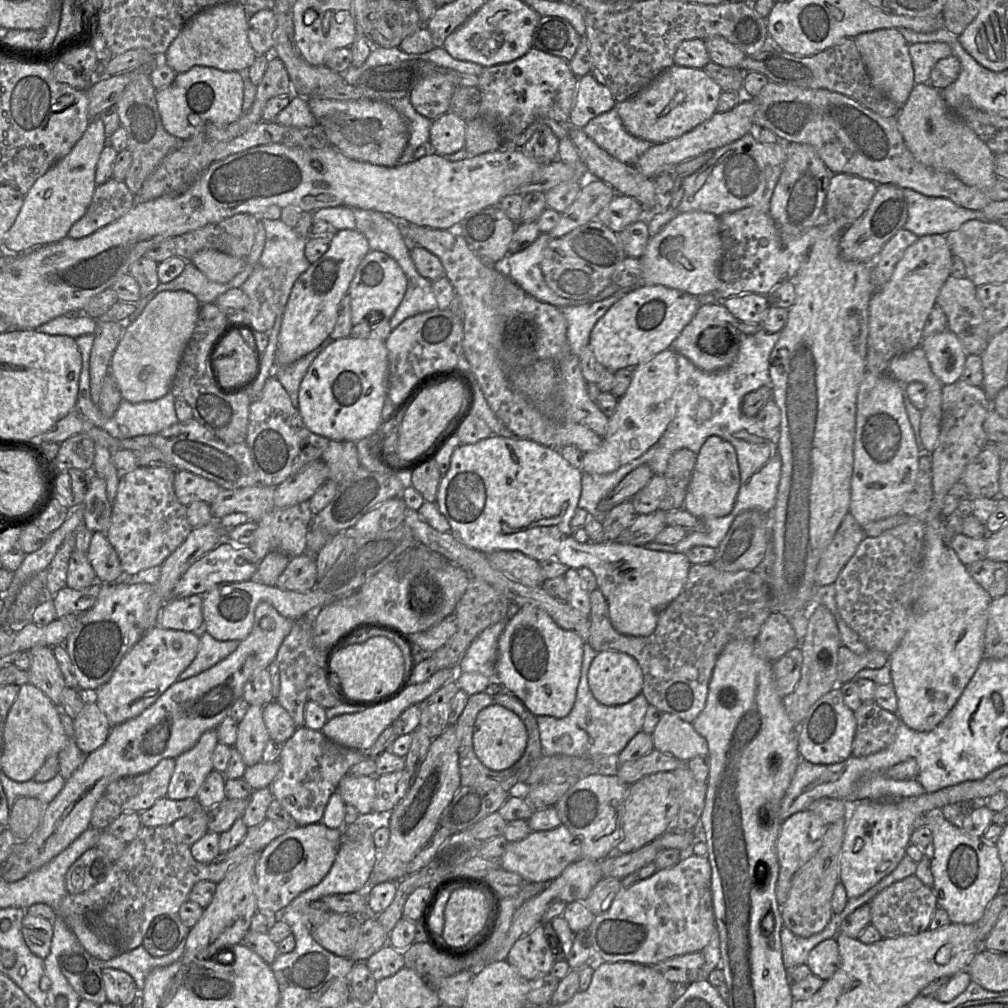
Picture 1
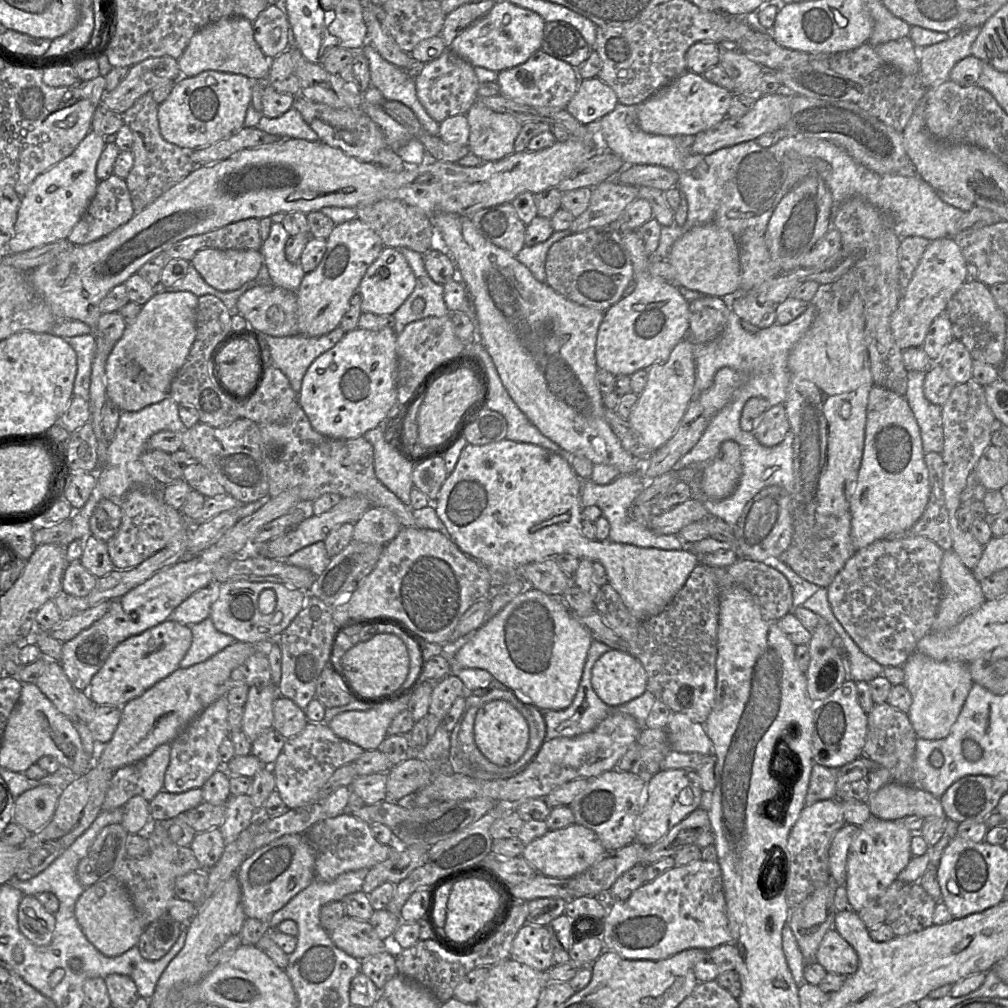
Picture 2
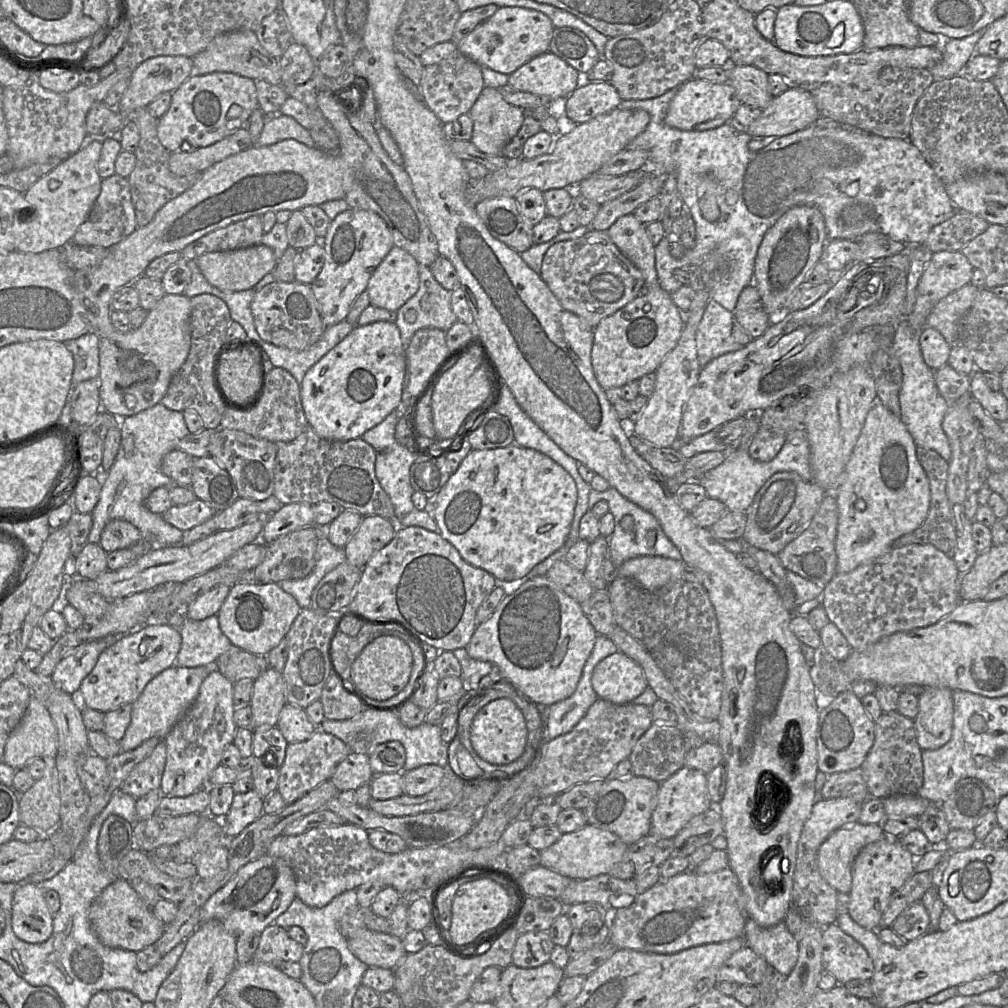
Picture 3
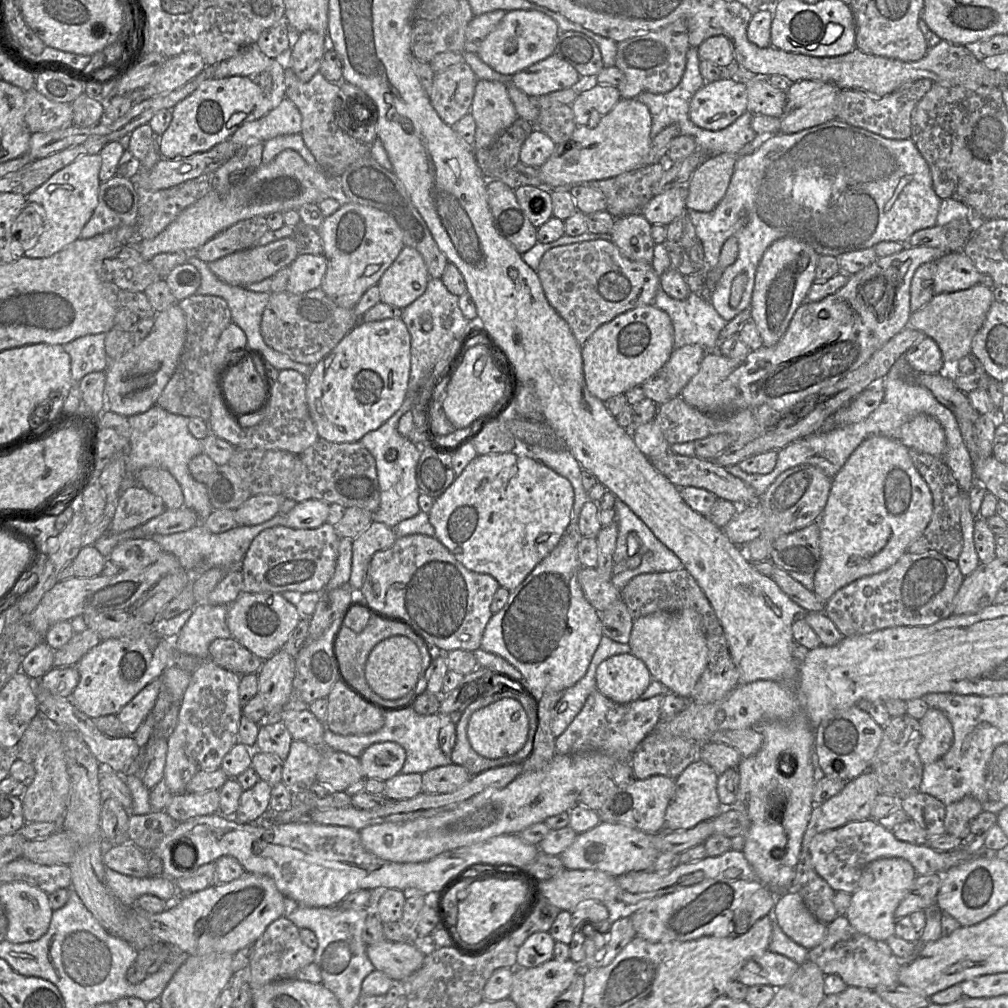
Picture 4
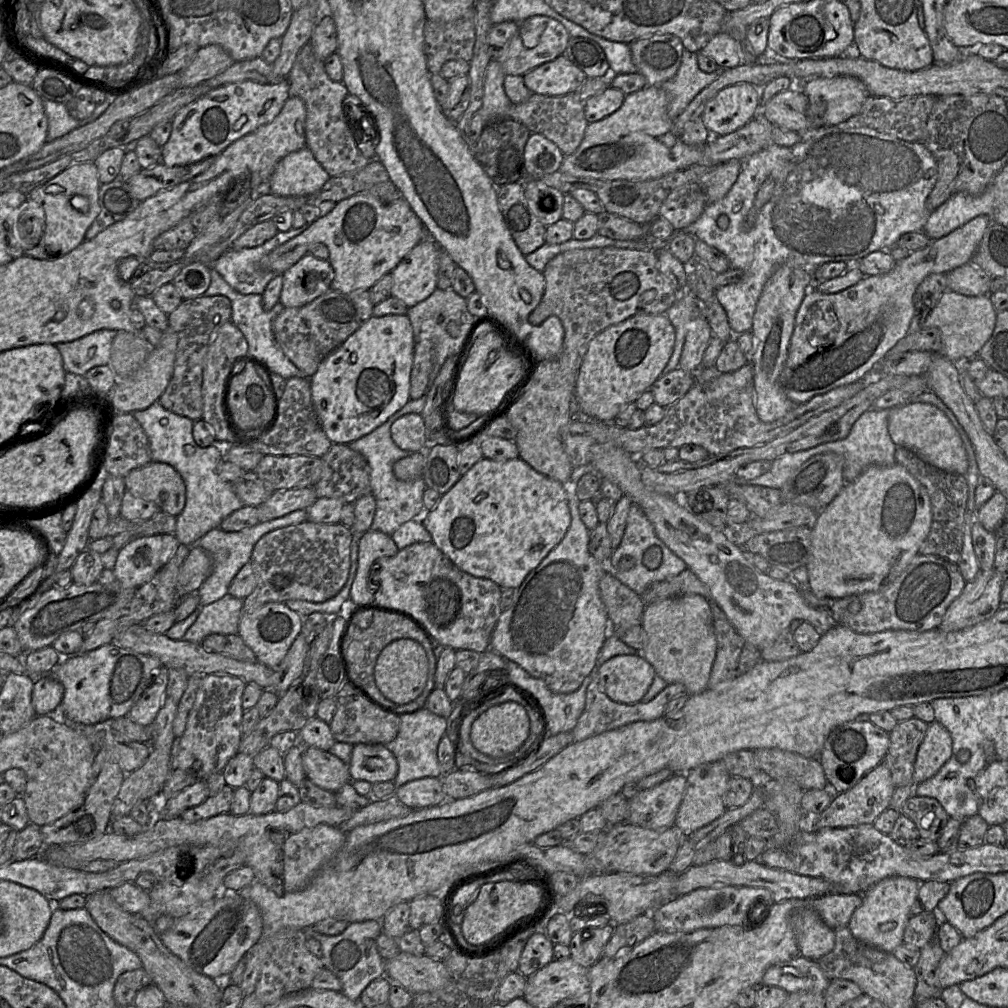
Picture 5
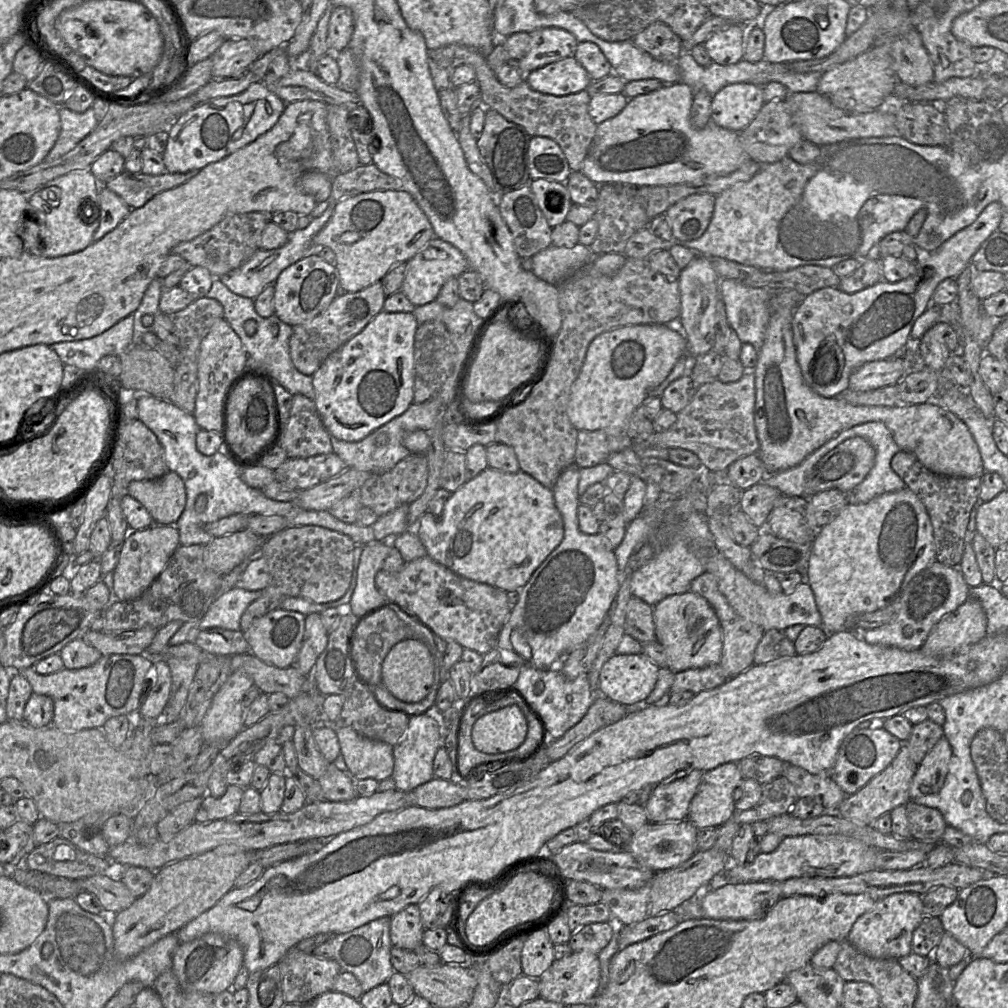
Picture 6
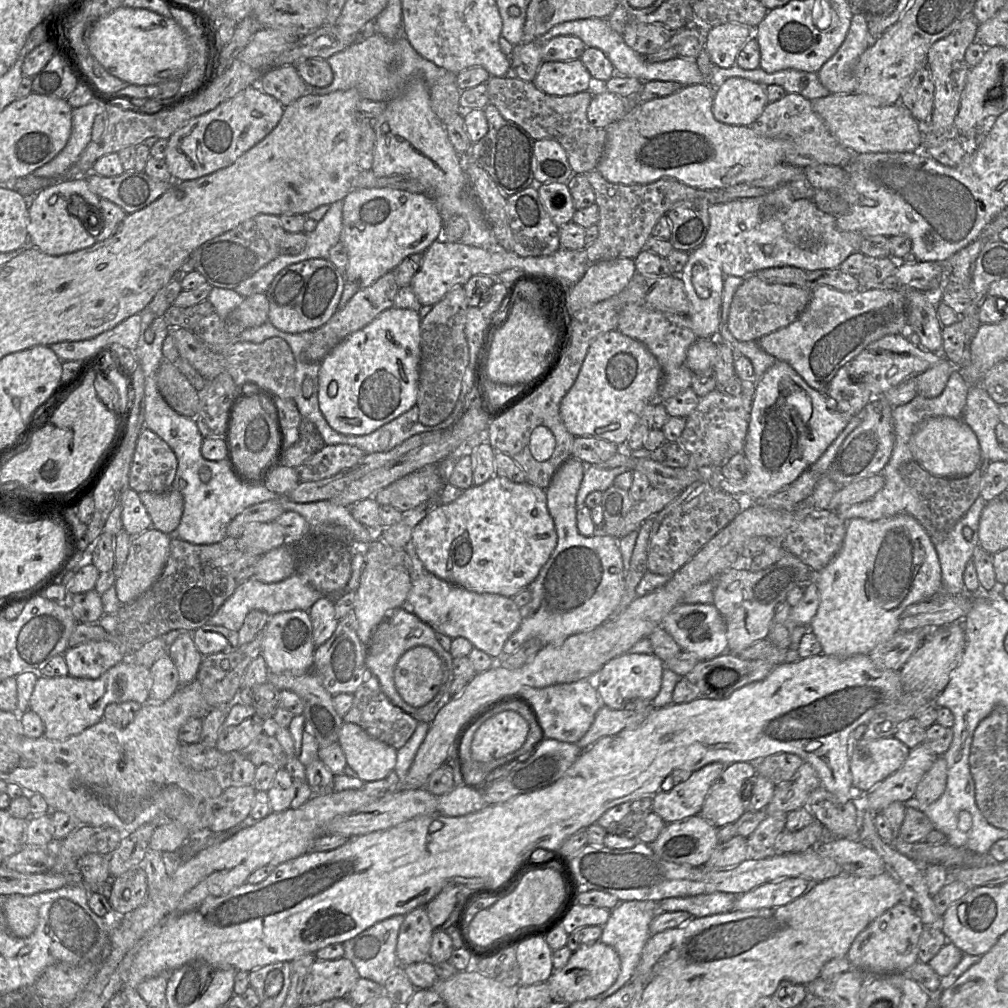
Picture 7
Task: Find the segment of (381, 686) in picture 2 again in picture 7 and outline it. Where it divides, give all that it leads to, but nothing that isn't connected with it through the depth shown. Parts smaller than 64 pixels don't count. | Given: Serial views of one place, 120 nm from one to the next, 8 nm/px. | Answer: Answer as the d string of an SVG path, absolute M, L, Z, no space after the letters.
M415 646L406 651L394 669L394 683L399 695L414 708L433 700L442 679L441 660L427 646Z

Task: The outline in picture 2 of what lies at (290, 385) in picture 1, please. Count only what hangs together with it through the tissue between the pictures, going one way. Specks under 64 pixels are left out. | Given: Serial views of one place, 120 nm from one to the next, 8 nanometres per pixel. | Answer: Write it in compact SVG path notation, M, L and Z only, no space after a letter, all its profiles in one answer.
M337 327L318 337L301 334L286 337L260 334L260 337L269 348L272 365L287 377L292 389L299 394L303 377L311 363L334 347L344 335L345 332Z

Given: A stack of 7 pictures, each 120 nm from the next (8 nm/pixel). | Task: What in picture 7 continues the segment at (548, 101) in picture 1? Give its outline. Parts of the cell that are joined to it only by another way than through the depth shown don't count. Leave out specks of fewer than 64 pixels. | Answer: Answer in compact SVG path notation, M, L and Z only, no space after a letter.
M580 59L543 62L532 83L545 94L557 97L591 91L596 87Z

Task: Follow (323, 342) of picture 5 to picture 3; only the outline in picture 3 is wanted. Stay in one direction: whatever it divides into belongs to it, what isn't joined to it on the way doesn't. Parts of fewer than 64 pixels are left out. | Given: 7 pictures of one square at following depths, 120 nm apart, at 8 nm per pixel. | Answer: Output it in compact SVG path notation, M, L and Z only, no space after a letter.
M274 281L256 291L251 302L254 325L260 338L275 346L294 351L302 351L316 343L324 333L318 303L310 285Z

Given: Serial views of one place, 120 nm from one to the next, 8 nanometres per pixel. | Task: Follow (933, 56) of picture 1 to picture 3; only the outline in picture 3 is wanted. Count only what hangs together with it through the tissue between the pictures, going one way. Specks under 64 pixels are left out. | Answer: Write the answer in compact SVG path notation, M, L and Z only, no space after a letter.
M981 29L960 39L943 40L942 58L935 66L929 69L934 81L952 78L961 74L970 58L977 54L975 45L983 34L984 29Z

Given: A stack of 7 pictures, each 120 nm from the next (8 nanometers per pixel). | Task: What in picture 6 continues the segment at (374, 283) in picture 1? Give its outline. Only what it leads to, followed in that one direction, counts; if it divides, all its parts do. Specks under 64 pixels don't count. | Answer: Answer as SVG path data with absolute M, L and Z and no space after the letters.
M434 237L413 258L406 262L405 277L400 291L416 307L435 301L442 285L469 269L465 256L452 244Z

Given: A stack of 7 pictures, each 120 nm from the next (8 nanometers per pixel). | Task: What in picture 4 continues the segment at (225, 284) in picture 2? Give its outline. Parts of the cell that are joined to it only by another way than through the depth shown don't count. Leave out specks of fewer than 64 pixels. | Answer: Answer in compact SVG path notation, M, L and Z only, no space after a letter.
M287 237L265 246L254 246L240 250L208 262L210 270L223 282L245 287L249 284L260 282L266 278L272 278L279 270L289 267L299 255L297 244L293 237Z

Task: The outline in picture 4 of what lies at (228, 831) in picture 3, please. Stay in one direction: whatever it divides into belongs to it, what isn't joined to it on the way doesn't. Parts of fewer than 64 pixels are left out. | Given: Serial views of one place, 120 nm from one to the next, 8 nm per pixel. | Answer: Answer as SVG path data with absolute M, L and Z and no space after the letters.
M265 781L258 782L249 790L243 791L239 806L232 818L237 824L253 824L259 822L269 810L272 787Z

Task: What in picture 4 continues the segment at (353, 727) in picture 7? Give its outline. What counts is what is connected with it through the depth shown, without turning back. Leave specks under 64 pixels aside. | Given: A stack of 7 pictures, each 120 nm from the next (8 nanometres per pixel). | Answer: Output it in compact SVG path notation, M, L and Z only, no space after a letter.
M395 742L376 743L359 757L364 779L386 781L399 774L404 762L405 750Z

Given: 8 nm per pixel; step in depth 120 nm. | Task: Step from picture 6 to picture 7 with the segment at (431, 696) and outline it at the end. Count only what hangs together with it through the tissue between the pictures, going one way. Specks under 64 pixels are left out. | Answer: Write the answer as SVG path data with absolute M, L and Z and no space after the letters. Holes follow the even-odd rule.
M408 607L392 610L377 626L366 648L366 666L368 673L377 678L384 694L397 707L411 715L417 722L431 723L438 712L450 701L450 685L455 676L453 674L453 657L449 653L452 638L434 631L434 629L417 617ZM415 646L427 646L440 658L442 663L443 679L438 693L425 706L414 708L407 704L399 695L394 683L394 669L399 658Z

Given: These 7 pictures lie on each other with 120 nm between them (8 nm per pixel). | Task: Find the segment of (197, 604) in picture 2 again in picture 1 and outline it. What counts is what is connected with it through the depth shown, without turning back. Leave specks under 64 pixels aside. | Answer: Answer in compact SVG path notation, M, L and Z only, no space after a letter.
M199 594L183 598L170 597L160 610L156 625L193 632L203 623L202 601L203 597Z

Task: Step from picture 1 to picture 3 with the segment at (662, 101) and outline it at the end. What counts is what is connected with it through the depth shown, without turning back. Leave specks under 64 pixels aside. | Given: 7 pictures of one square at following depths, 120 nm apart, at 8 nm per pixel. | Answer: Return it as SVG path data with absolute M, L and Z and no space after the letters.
M693 77L681 84L669 105L665 123L683 131L715 129L731 121L741 103L735 88L729 82L715 84Z

